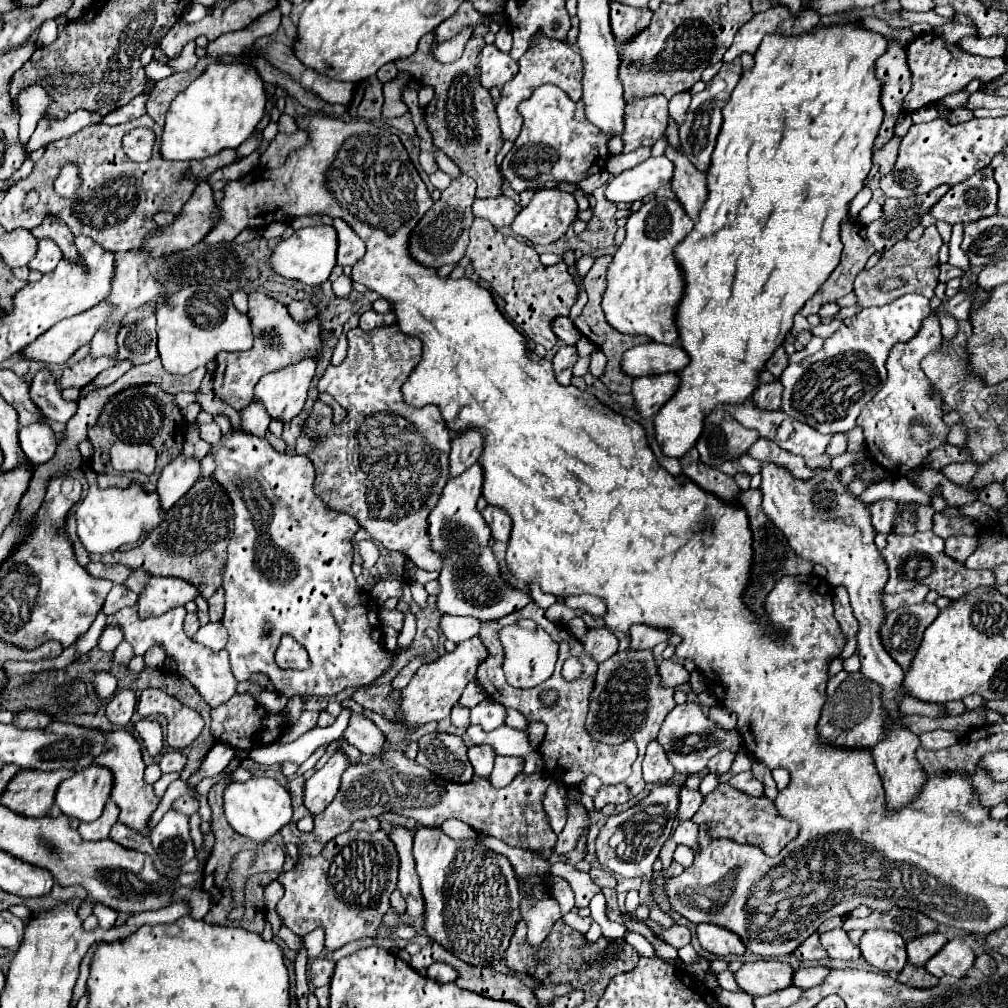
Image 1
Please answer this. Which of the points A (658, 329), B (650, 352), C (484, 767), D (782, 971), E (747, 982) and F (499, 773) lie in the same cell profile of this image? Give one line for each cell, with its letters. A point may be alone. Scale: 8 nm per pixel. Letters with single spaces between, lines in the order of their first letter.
A
B
C
D E
F

